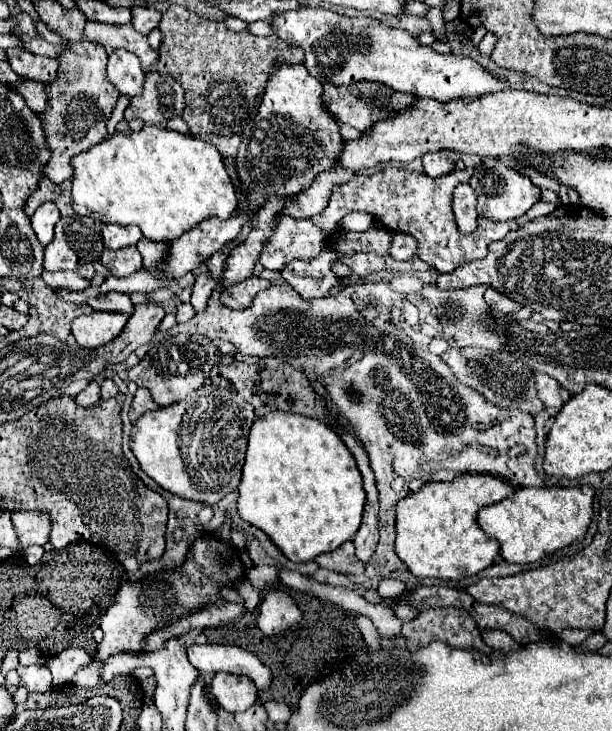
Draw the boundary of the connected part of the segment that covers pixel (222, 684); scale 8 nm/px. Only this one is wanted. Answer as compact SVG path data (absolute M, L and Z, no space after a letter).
M216 673L210 683L210 693L218 705L230 713L246 711L258 699L258 689L252 679L230 673Z

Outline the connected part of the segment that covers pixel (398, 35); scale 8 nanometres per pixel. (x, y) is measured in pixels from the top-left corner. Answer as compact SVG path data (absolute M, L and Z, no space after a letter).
M300 7L288 13L274 13L270 27L280 41L304 49L304 67L320 81L348 85L356 81L378 81L402 93L450 101L458 97L480 97L508 89L506 81L490 75L470 57L440 55L432 47L420 45L410 33L388 27L370 17L346 17L320 7Z

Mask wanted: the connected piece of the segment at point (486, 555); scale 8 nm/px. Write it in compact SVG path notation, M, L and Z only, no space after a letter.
M466 473L456 481L428 481L420 491L408 493L402 501L396 503L396 539L394 551L404 561L408 571L416 577L436 577L436 579L464 579L468 575L476 575L478 571L490 567L500 555L500 545L492 541L480 527L476 527L476 515L484 505L498 503L506 497L512 497L514 489L490 475Z

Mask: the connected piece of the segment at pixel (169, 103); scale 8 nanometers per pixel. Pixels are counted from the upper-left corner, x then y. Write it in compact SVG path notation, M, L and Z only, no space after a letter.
M156 71L146 73L144 89L130 99L130 107L124 117L142 119L144 123L164 127L170 117L176 117L184 109L184 89L174 77L164 77Z

